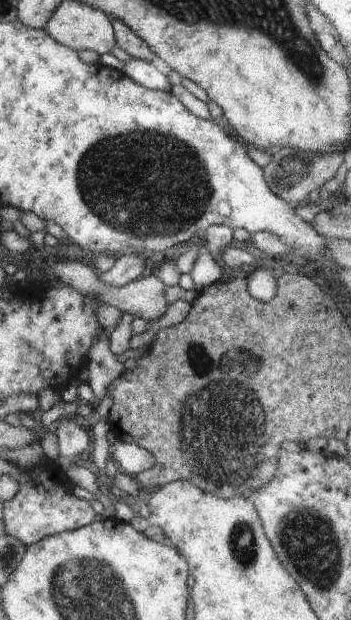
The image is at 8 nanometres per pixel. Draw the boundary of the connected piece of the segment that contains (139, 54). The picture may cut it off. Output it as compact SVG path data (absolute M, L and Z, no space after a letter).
M110 17L110 24L114 32L115 43L121 47L127 55L136 60L153 62L157 68L163 68L160 59L147 47L147 44L127 27L126 23L119 21L117 18Z

